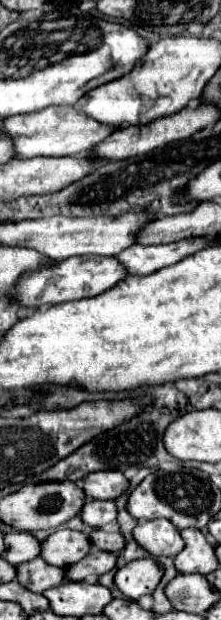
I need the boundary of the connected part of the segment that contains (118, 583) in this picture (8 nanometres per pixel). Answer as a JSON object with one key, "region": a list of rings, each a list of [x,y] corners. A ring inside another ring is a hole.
{"region":[[[147,557],[147,559],[131,561],[121,569],[117,569],[113,583],[125,597],[135,601],[141,595],[149,595],[157,587],[161,575],[163,571],[159,569],[157,561]]]}

